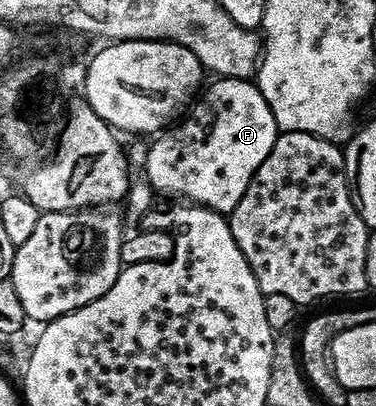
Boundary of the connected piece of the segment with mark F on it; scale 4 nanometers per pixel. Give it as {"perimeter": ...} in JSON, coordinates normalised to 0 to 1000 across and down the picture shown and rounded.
{"perimeter":[[[574,190],[561,200],[566,204],[556,202],[540,217],[537,232],[500,266],[487,291],[423,325],[391,355],[378,421],[418,483],[468,480],[457,485],[479,495],[529,500],[537,510],[606,534],[633,495],[644,495],[644,475],[654,475],[654,456],[665,456],[686,406],[697,406],[697,397],[718,387],[739,315],[729,278],[718,278],[718,259],[707,259],[707,239],[697,239],[678,202],[593,190]]]}

